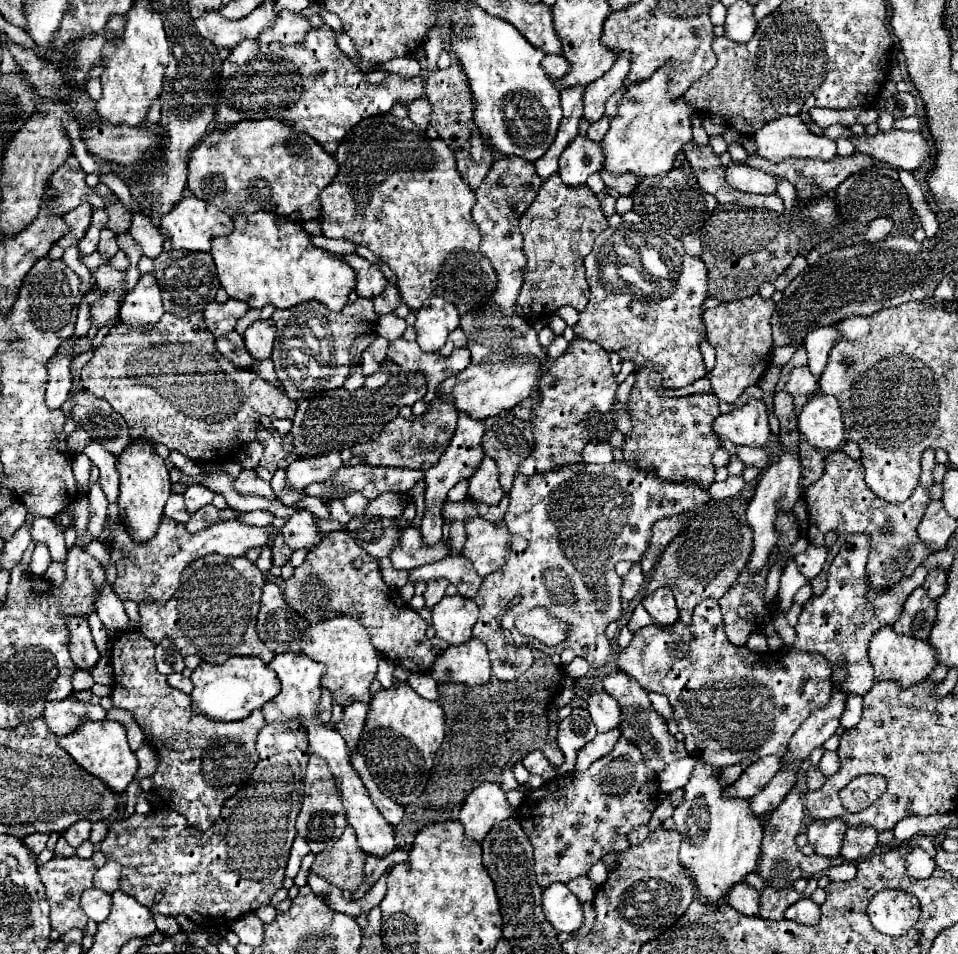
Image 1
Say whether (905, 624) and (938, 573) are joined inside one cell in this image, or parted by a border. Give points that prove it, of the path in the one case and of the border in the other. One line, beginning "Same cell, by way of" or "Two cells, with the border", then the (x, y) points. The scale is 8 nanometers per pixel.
Two cells, with the border (923, 587), (924, 590), (928, 593), (928, 596), (931, 596), (935, 601), (937, 601)

